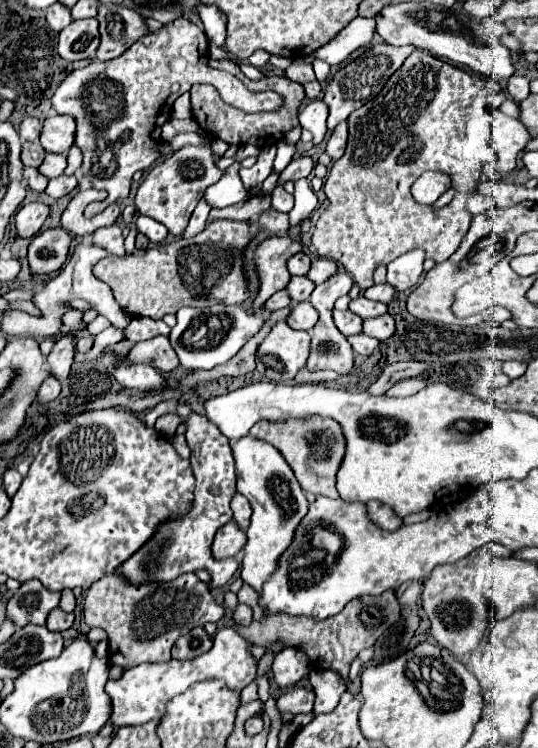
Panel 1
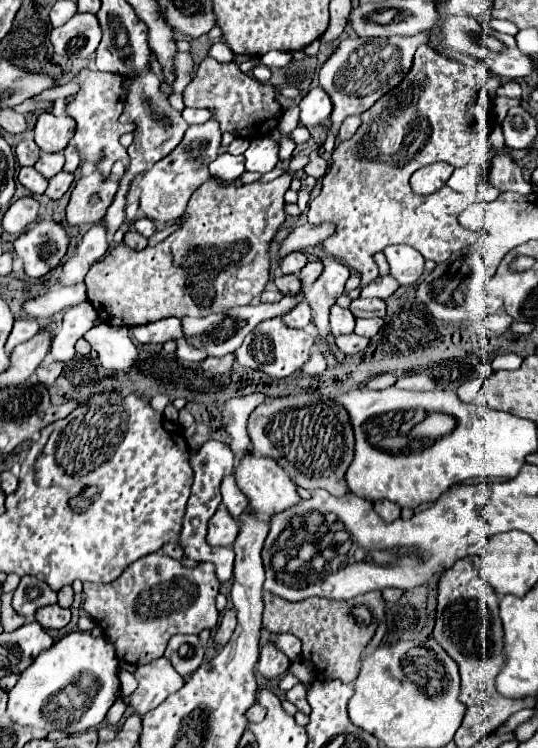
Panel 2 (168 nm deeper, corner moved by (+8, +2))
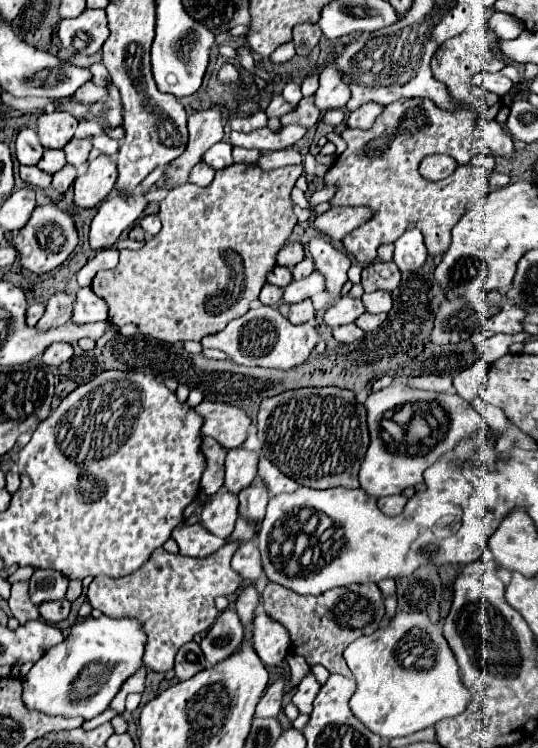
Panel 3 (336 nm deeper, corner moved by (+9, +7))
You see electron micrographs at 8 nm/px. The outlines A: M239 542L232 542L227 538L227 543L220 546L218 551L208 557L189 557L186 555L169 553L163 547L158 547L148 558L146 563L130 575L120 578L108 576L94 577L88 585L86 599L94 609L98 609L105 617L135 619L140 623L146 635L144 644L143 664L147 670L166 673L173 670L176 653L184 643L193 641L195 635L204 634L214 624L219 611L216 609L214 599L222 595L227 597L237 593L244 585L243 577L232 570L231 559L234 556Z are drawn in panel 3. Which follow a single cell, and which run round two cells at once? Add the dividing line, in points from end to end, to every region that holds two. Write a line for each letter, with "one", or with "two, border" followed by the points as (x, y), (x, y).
A: one

